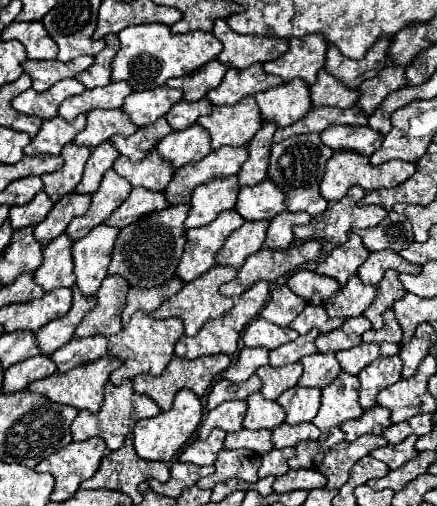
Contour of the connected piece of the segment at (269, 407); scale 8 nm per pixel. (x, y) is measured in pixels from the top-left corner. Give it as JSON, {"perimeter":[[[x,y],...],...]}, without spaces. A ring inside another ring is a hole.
{"perimeter":[[[253,393],[249,399],[249,409],[243,419],[245,429],[275,429],[285,421],[285,411],[277,401],[265,399],[261,393]]]}

